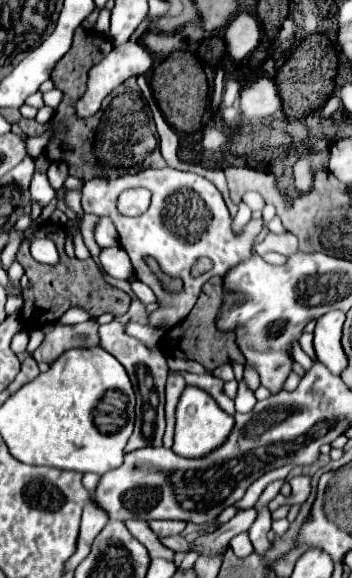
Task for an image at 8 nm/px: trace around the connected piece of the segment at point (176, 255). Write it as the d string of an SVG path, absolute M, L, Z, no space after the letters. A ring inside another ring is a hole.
M162 168L162 170L142 170L134 176L120 176L116 180L90 180L85 182L82 188L82 208L86 214L94 216L110 216L118 230L118 244L120 248L130 256L134 276L148 284L158 300L158 310L148 314L148 324L152 328L162 326L176 326L180 324L190 310L194 308L198 296L202 294L202 286L212 276L224 276L228 268L234 268L236 264L250 258L250 248L254 244L254 238L264 230L264 220L258 218L256 222L250 222L246 232L236 234L232 230L232 216L222 200L222 194L212 186L210 180L204 180L202 176L180 172L174 168ZM132 186L144 186L152 192L152 204L150 208L136 218L126 218L116 212L116 200L122 190ZM142 254L156 258L162 272L172 278L182 278L184 292L168 296L168 292L158 286L158 280L152 280L154 276L144 274L144 260ZM198 258L210 258L212 270L202 274L200 278L190 276L190 268Z

